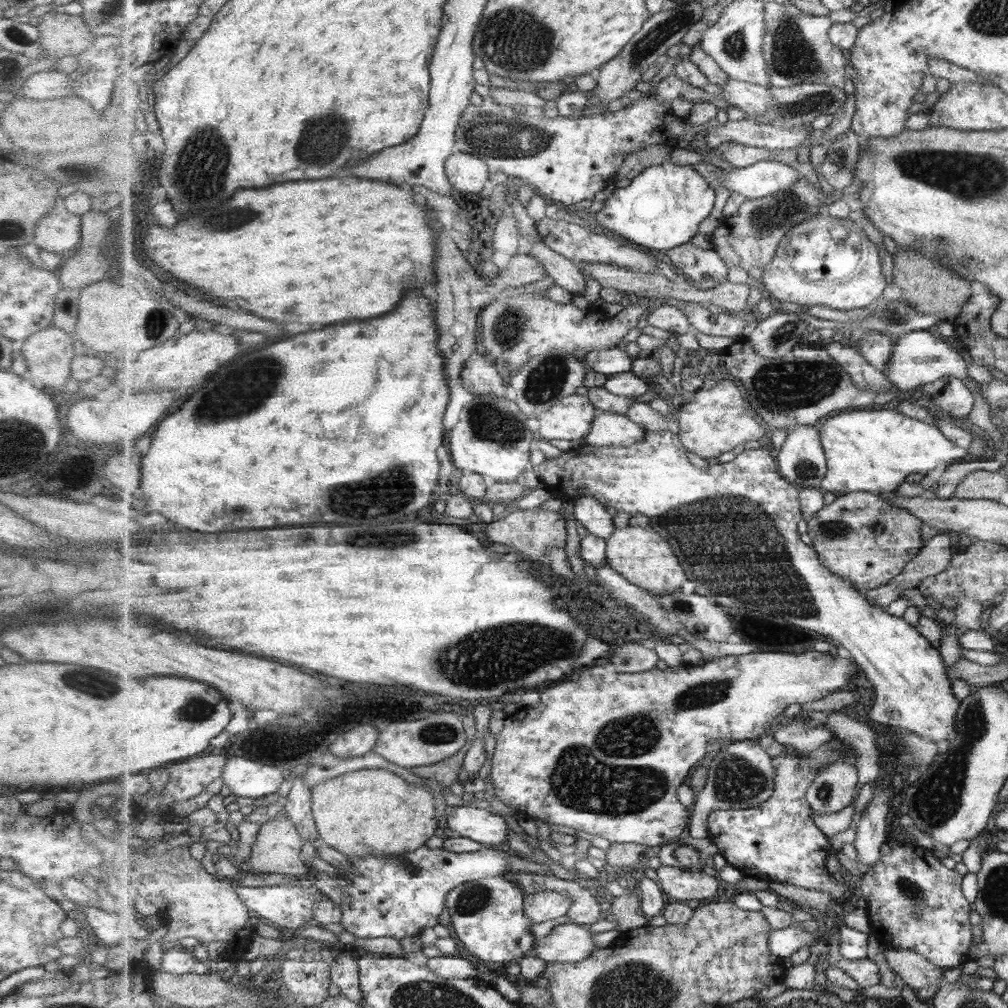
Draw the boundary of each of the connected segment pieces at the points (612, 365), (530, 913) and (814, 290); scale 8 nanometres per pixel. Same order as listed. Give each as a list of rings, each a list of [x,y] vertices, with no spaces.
[[[619,348],[593,351],[587,353],[583,359],[589,366],[589,370],[605,374],[608,377],[631,371],[634,361],[627,352],[619,350]]]
[[[546,891],[526,895],[527,917],[531,918],[534,924],[565,917],[570,912],[571,906],[573,901],[562,893]]]
[[[824,211],[791,228],[778,246],[773,262],[763,269],[760,286],[765,295],[771,295],[780,303],[851,310],[877,302],[887,288],[887,280],[879,248],[867,238],[860,225],[847,217],[835,218]]]

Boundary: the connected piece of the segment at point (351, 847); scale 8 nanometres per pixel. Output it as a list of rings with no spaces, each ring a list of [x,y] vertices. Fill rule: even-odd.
[[[387,769],[358,770],[319,783],[312,788],[312,813],[321,840],[350,858],[415,852],[431,836],[440,834],[432,791],[407,784],[407,780]]]

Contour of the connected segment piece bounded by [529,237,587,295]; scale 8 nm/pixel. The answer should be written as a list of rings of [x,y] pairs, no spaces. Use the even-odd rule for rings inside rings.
[[[542,237],[529,243],[533,245],[529,255],[537,257],[545,265],[548,276],[554,280],[555,284],[577,295],[582,295],[587,290],[585,275],[578,264],[573,264],[572,260],[551,250]]]

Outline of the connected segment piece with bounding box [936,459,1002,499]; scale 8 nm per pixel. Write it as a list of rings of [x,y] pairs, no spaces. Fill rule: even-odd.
[[[964,459],[954,462],[946,468],[942,477],[939,478],[936,496],[943,499],[950,499],[956,496],[956,490],[963,480],[976,471],[998,472],[1001,469],[1001,462],[997,460],[975,460]]]

